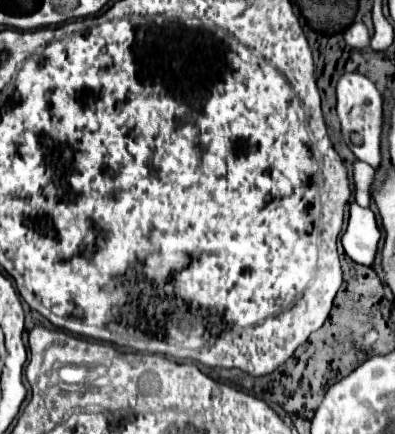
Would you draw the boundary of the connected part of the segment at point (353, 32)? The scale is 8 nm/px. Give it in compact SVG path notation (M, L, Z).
M352 24L346 32L344 32L344 40L356 48L356 50L364 50L370 46L370 34L368 34L368 28L362 26L362 24Z

